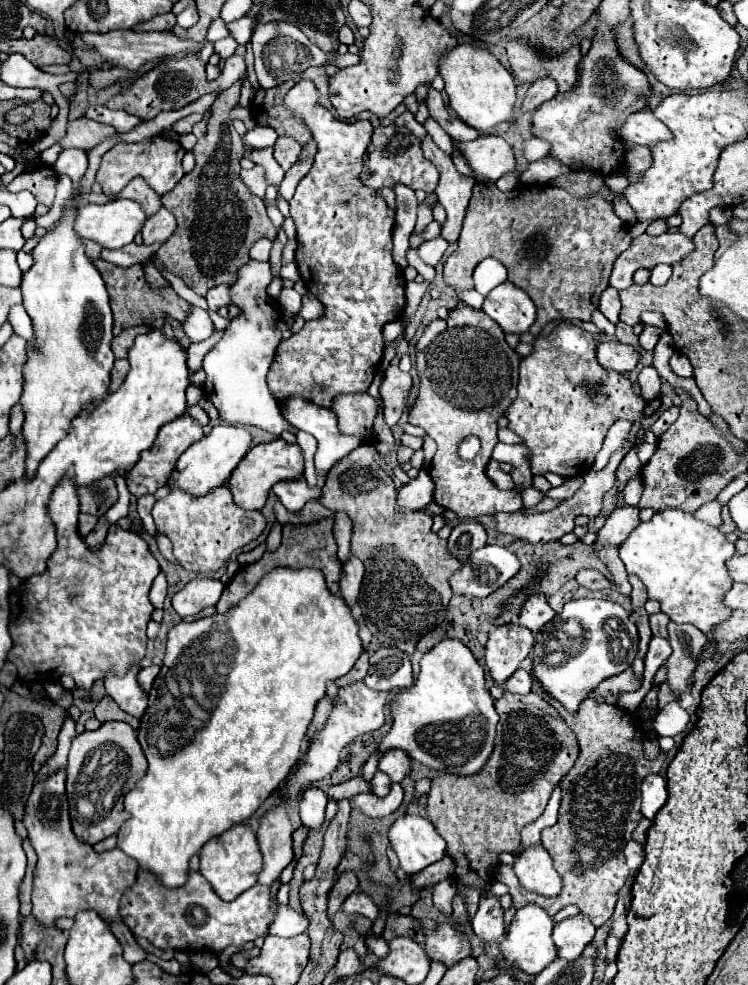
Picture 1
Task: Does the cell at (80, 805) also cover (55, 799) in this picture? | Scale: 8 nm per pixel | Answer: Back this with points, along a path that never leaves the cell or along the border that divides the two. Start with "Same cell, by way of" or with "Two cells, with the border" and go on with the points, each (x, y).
Two cells, with the border (65, 770), (66, 794), (68, 797), (70, 807), (70, 818), (74, 834), (81, 841), (89, 843), (89, 845), (93, 846)

